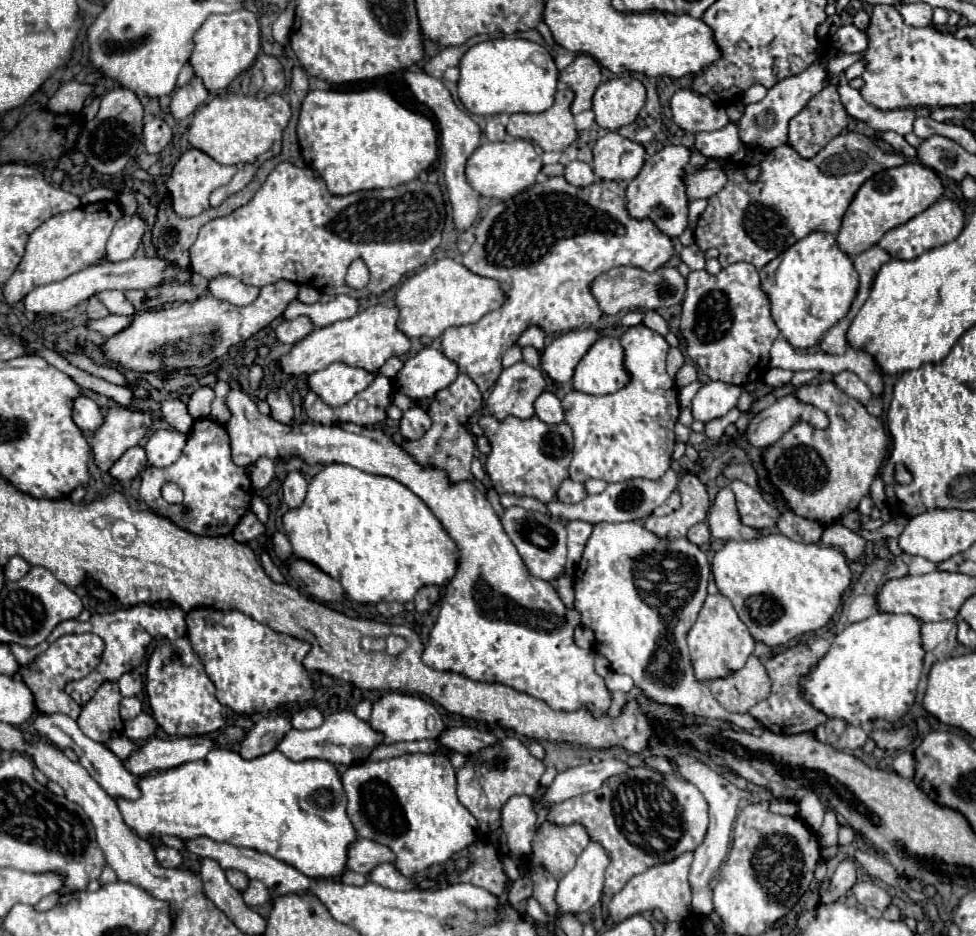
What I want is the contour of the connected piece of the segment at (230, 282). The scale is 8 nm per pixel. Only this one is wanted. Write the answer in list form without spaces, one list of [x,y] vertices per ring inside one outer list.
[[[219,276],[213,278],[209,282],[209,292],[219,298],[219,300],[227,300],[235,306],[247,306],[251,304],[257,296],[259,296],[259,288],[255,286],[247,286],[243,282],[239,282],[233,276]]]

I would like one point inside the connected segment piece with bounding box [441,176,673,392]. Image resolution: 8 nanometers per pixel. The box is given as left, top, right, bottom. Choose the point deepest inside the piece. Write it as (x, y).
(544, 246)

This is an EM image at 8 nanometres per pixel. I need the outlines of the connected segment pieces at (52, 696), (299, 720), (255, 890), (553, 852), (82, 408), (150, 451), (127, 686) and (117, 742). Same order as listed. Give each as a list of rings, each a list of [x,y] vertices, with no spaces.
[[[93,633],[71,634],[61,636],[59,640],[55,640],[43,654],[39,654],[33,664],[19,668],[19,674],[23,678],[23,682],[31,688],[31,692],[35,694],[35,704],[37,710],[41,714],[67,714],[69,718],[77,720],[81,706],[75,704],[75,700],[65,694],[65,684],[73,682],[73,680],[81,680],[85,678],[93,668],[97,668],[97,664],[101,662],[101,654],[105,650],[103,640]]]
[[[303,708],[291,718],[291,724],[297,730],[309,730],[309,728],[321,726],[323,724],[323,716],[321,716],[321,712],[317,708]]]
[[[251,880],[247,890],[243,892],[243,898],[249,906],[263,906],[265,902],[271,900],[271,890],[265,884],[261,884],[259,880]]]
[[[545,822],[533,838],[533,852],[529,860],[547,868],[557,880],[561,880],[573,868],[577,856],[589,842],[589,834],[581,824],[561,828]]]
[[[79,396],[73,404],[73,422],[83,430],[83,432],[95,432],[103,424],[103,414],[99,406],[87,398]]]
[[[155,430],[153,436],[145,444],[147,460],[151,466],[165,468],[171,466],[179,456],[187,442],[187,434],[177,430]]]
[[[127,672],[119,678],[119,688],[121,688],[121,694],[123,696],[135,696],[137,692],[141,692],[144,688],[143,680],[139,674],[135,672]]]
[[[117,736],[113,740],[105,742],[105,748],[109,748],[115,756],[119,756],[121,760],[125,760],[133,750],[137,750],[137,746],[127,738],[127,736]]]

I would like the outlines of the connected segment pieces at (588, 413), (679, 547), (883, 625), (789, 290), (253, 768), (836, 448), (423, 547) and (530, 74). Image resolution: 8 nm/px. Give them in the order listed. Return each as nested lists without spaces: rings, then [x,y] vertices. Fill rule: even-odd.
[[[639,324],[629,328],[621,336],[621,346],[625,348],[625,368],[631,374],[631,380],[625,388],[607,396],[589,396],[573,390],[563,398],[565,422],[571,426],[575,438],[573,460],[569,466],[569,478],[575,482],[587,482],[591,478],[605,480],[607,484],[625,482],[631,478],[659,480],[671,466],[671,454],[675,446],[673,426],[679,418],[679,400],[677,400],[677,386],[665,370],[669,344],[661,334]]]
[[[637,522],[595,524],[593,534],[587,540],[583,560],[575,572],[575,610],[581,614],[581,624],[589,626],[595,634],[593,650],[609,660],[611,670],[629,674],[635,680],[635,686],[641,688],[651,700],[679,706],[685,714],[693,716],[725,718],[737,728],[751,732],[753,728],[761,726],[753,716],[727,712],[711,696],[709,686],[697,682],[693,676],[687,652],[687,632],[695,624],[707,596],[709,572],[711,566],[705,552],[701,552],[699,546],[691,544],[687,538],[665,540]]]
[[[873,614],[861,622],[849,624],[841,630],[827,654],[799,680],[803,690],[803,700],[815,710],[823,712],[827,718],[841,718],[845,724],[863,726],[873,720],[899,720],[903,718],[915,702],[917,684],[923,670],[923,648],[921,648],[921,622],[911,614]]]
[[[813,232],[783,252],[771,278],[769,300],[777,308],[777,328],[781,336],[797,350],[815,346],[821,336],[837,324],[851,308],[859,286],[859,276],[849,256],[845,256],[833,234]]]
[[[213,748],[203,760],[185,762],[165,772],[139,778],[139,800],[115,798],[117,808],[125,824],[141,838],[177,836],[181,840],[193,840],[207,836],[215,842],[227,842],[233,846],[253,848],[257,852],[269,852],[277,860],[287,862],[305,876],[311,878],[335,878],[345,870],[345,852],[357,838],[357,832],[347,818],[347,796],[341,786],[337,768],[327,760],[301,760],[293,762],[279,750],[263,754],[253,760],[241,758],[233,750]]]
[[[831,380],[819,382],[819,384],[803,384],[793,394],[803,404],[813,404],[815,408],[823,410],[829,416],[829,428],[817,430],[807,422],[793,424],[793,428],[789,428],[789,432],[785,432],[785,436],[781,436],[781,440],[777,440],[769,448],[765,448],[763,462],[767,468],[769,482],[781,492],[785,504],[797,516],[817,522],[821,526],[829,526],[829,524],[837,522],[841,516],[849,514],[851,510],[857,510],[859,500],[869,494],[869,486],[871,486],[873,478],[879,474],[879,468],[887,456],[889,438],[885,434],[883,420],[877,416],[871,416],[859,400],[847,396]]]
[[[347,464],[325,466],[311,480],[303,506],[289,510],[283,516],[283,526],[295,556],[313,562],[329,576],[339,578],[349,598],[363,604],[409,602],[423,586],[441,588],[449,584],[459,564],[457,544],[417,494],[393,478],[367,474]]]
[[[499,38],[471,46],[459,62],[459,72],[459,100],[477,116],[501,112],[545,112],[553,106],[559,74],[551,54],[541,44],[521,38]]]

